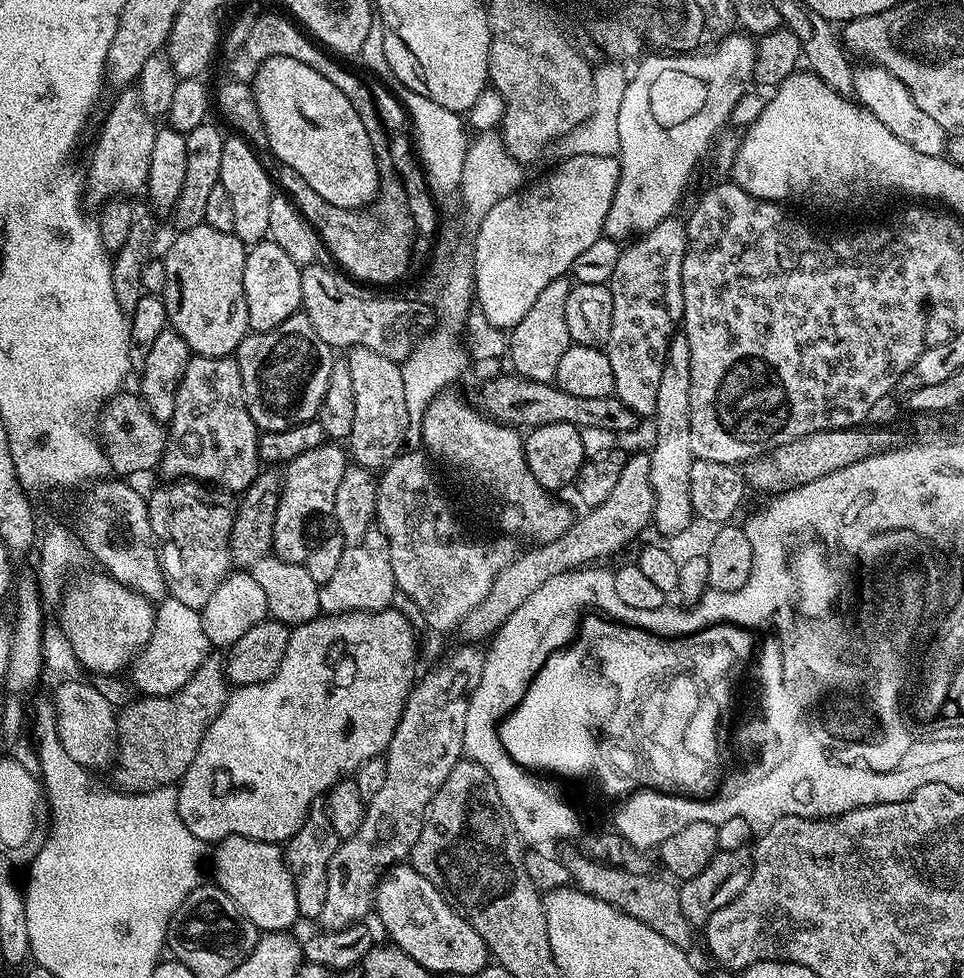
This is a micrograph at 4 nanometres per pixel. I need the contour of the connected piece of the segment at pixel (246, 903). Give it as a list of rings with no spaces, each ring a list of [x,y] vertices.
[[[227,836],[213,848],[216,849],[210,852],[210,868],[212,864],[216,887],[227,894],[230,902],[234,902],[261,933],[288,932],[291,924],[301,919],[298,898],[294,895],[294,878],[290,878],[281,845],[262,842],[257,837]]]

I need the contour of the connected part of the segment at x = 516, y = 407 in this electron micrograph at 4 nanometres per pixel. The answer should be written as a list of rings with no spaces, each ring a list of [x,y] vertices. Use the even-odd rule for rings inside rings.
[[[515,374],[495,376],[489,388],[492,389],[488,392],[488,401],[482,404],[482,408],[500,424],[525,424],[525,429],[531,430],[538,426],[546,426],[550,422],[570,422],[579,429],[597,428],[617,434],[632,432],[638,424],[637,416],[614,394],[602,398],[578,398],[574,394],[566,394],[561,388],[556,387],[555,383],[534,382]]]

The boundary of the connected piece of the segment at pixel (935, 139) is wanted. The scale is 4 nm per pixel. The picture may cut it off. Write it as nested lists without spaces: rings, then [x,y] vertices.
[[[857,67],[854,72],[855,99],[867,108],[870,114],[874,114],[874,118],[878,118],[878,122],[882,122],[882,126],[886,126],[886,130],[890,130],[890,134],[902,138],[902,142],[906,142],[906,146],[912,146],[914,150],[918,150],[922,154],[941,155],[946,148],[946,130],[942,126],[938,126],[938,122],[934,122],[934,118],[930,118],[930,114],[926,114],[926,110],[917,106],[912,92],[901,80],[894,78],[884,68],[864,67],[868,68]]]

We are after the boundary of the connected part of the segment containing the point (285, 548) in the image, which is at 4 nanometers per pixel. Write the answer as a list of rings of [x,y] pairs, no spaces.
[[[325,442],[318,446],[318,450],[298,454],[298,458],[294,458],[283,469],[272,539],[272,552],[282,558],[282,562],[304,564],[307,561],[310,543],[308,544],[307,538],[304,537],[304,527],[315,512],[332,512],[334,498],[338,494],[338,482],[342,482],[342,474],[349,464],[349,457],[339,443]]]

